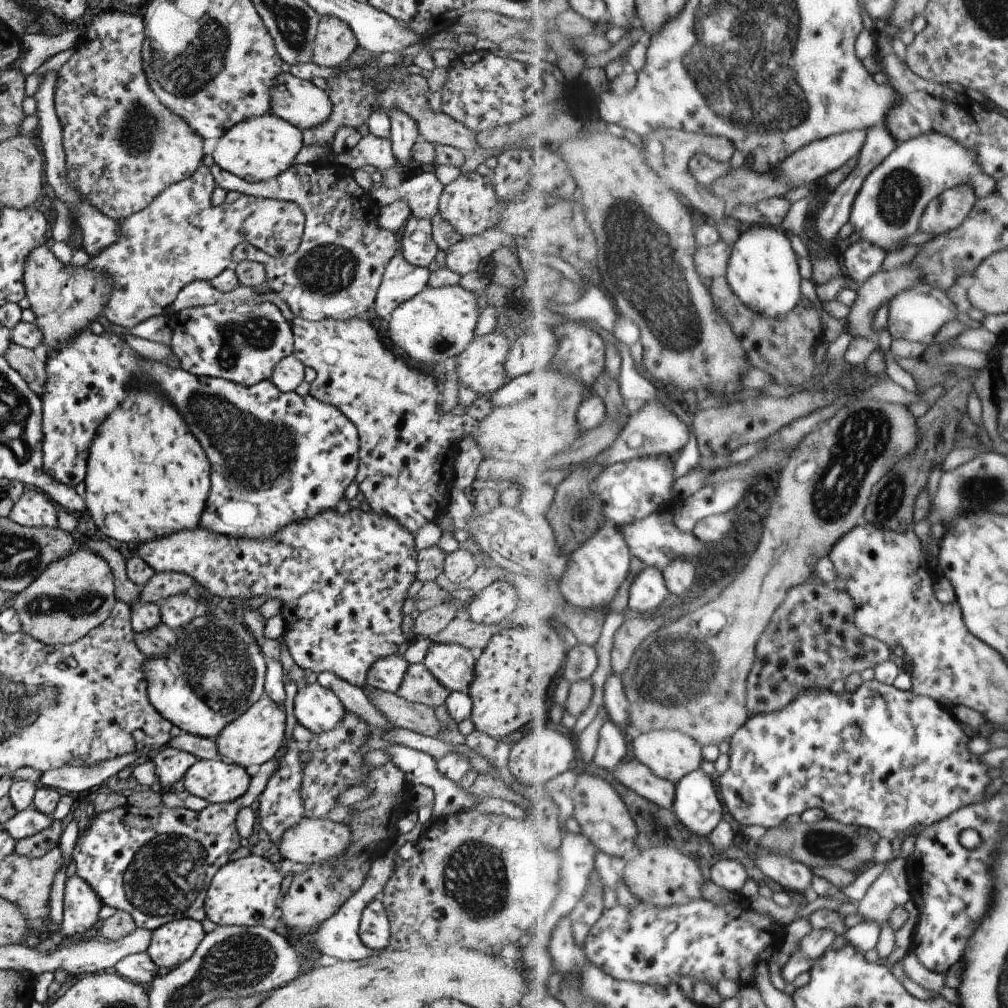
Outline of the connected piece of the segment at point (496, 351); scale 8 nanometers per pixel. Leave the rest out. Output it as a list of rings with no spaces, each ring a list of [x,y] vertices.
[[[501,331],[474,336],[456,356],[457,386],[464,384],[477,395],[500,389],[509,380],[504,362],[511,342]]]

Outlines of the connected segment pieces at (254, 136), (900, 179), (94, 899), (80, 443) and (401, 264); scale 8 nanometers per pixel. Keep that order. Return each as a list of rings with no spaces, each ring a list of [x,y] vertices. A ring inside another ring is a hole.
[[[270,111],[230,126],[217,139],[211,156],[219,168],[248,183],[256,183],[276,177],[281,171],[291,166],[302,146],[300,130]]]
[[[931,131],[903,141],[863,183],[853,203],[850,222],[859,240],[882,246],[888,253],[897,251],[907,236],[920,231],[925,209],[947,189],[971,185],[977,197],[998,188],[996,178],[980,163],[980,152],[966,147],[948,134]]]
[[[77,875],[67,877],[63,894],[62,923],[57,932],[34,946],[43,953],[50,953],[61,946],[65,938],[80,937],[99,921],[97,914],[102,902],[96,892]]]
[[[85,329],[68,341],[63,349],[47,349],[45,384],[40,398],[41,409],[41,432],[42,432],[42,462],[44,472],[57,482],[74,487],[84,480],[86,473],[86,458],[88,455],[89,443],[92,441],[97,425],[111,412],[117,403],[122,401],[125,393],[137,385],[151,385],[155,387],[160,395],[165,395],[168,401],[185,418],[189,430],[193,436],[197,436],[197,442],[202,446],[203,452],[209,463],[210,487],[205,501],[205,508],[200,514],[199,526],[207,530],[215,531],[229,537],[243,537],[250,539],[262,539],[275,534],[276,530],[284,529],[289,522],[300,521],[301,519],[311,518],[315,513],[325,509],[335,509],[335,504],[341,498],[347,497],[346,489],[351,482],[354,482],[354,476],[358,465],[358,436],[355,425],[344,415],[341,414],[333,405],[321,402],[314,396],[298,395],[295,391],[281,392],[275,388],[270,379],[259,381],[251,386],[243,386],[233,381],[225,379],[196,377],[185,372],[183,369],[173,370],[164,366],[159,361],[150,361],[141,359],[134,350],[117,335],[105,332],[103,335],[94,335],[89,329]]]
[[[397,247],[397,252],[385,267],[376,290],[376,317],[387,320],[397,306],[415,296],[426,286],[430,270],[431,268],[411,266]]]

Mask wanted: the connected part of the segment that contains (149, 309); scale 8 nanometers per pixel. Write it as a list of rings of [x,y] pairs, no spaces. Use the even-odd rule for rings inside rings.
[[[200,164],[189,178],[164,188],[143,210],[121,221],[115,221],[120,228],[118,239],[91,257],[86,265],[88,269],[95,269],[109,276],[108,283],[112,286],[112,291],[102,315],[110,324],[128,329],[151,316],[164,314],[175,295],[188,282],[210,281],[223,269],[228,268],[232,250],[239,243],[248,242],[272,257],[287,256],[297,250],[304,227],[304,212],[300,206],[285,200],[245,195],[231,203],[223,202],[213,206],[210,198],[214,187],[210,169]]]

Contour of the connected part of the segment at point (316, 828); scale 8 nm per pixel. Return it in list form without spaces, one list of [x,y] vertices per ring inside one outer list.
[[[301,819],[299,824],[284,831],[277,843],[278,851],[283,859],[301,862],[308,865],[323,863],[327,859],[337,857],[352,844],[350,828],[345,823],[325,819]]]

